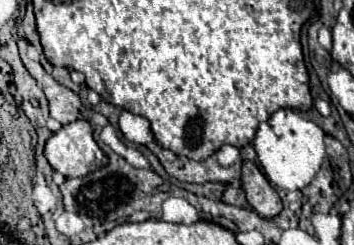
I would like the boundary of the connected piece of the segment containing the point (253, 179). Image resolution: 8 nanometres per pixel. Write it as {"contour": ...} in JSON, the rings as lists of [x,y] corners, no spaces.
{"contour":[[[252,161],[242,163],[242,189],[250,207],[264,219],[274,219],[282,211],[282,201],[260,169]]]}

